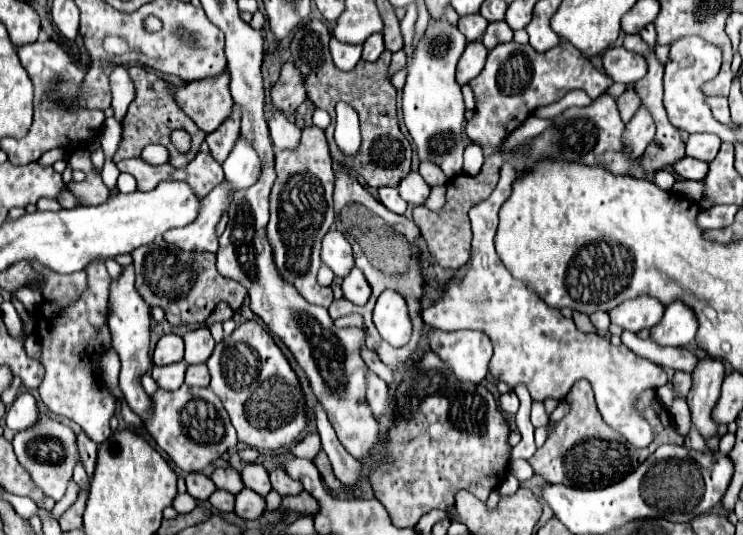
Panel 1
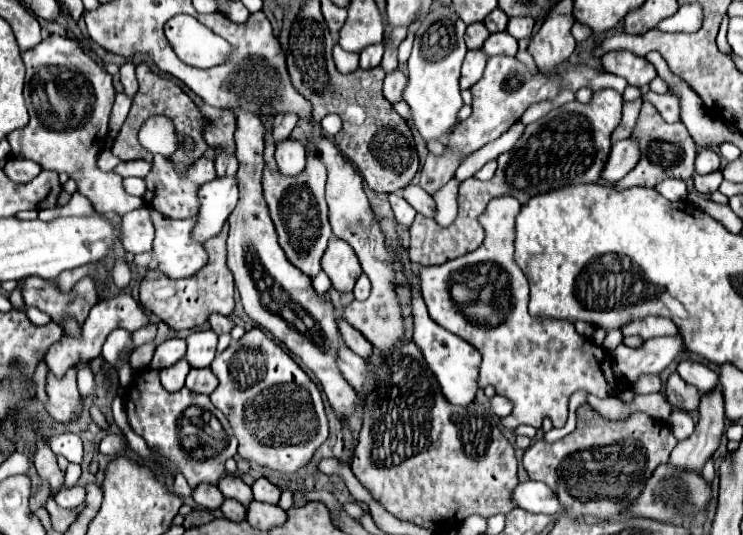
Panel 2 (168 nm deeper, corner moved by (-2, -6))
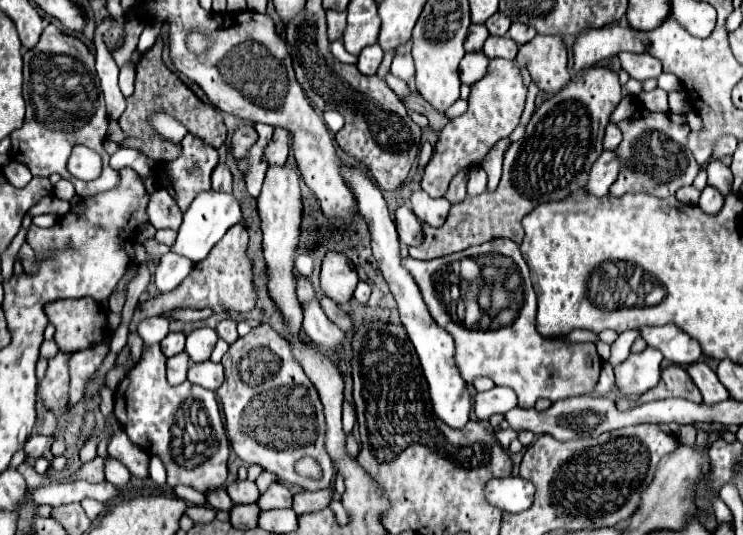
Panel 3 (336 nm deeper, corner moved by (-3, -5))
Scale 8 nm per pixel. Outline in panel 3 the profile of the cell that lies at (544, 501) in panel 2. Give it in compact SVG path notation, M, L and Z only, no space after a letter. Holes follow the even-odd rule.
M519 476L493 478L485 486L485 498L503 512L523 512L533 504L535 486Z

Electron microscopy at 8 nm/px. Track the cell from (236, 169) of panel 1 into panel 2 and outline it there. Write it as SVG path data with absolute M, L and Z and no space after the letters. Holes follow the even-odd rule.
M218 177L206 187L200 187L200 211L198 211L198 225L194 229L194 237L204 243L206 239L218 235L228 215L234 211L238 203L238 179L232 177Z

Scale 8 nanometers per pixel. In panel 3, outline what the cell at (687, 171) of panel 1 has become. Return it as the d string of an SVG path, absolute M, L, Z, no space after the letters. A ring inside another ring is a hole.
M707 186L707 188L703 190L697 206L699 206L705 214L717 214L717 212L723 208L723 196L721 196L715 188Z

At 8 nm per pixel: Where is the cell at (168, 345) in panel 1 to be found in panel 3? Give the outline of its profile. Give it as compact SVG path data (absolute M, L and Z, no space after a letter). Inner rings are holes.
M169 332L163 340L161 340L161 350L167 358L179 354L185 350L185 334L183 332Z

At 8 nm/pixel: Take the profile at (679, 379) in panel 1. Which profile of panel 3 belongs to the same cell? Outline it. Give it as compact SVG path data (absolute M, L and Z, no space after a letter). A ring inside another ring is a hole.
M671 364L671 366L661 370L661 380L655 388L647 390L637 400L625 400L625 398L617 400L617 408L619 410L631 410L631 406L641 406L645 402L665 400L665 398L685 398L685 400L691 400L697 404L703 402L699 388L691 382L691 376L687 374L687 370L683 366Z

